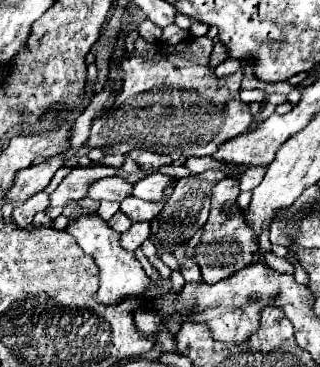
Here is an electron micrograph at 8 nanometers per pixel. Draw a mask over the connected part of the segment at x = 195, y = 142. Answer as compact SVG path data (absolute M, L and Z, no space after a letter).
M189 37L177 45L163 41L135 41L135 53L121 59L123 87L111 111L95 119L89 145L129 153L133 147L143 147L161 155L203 157L213 155L217 147L245 133L253 115L249 105L239 99L239 83L243 71L227 77L215 77L209 69L213 41L209 37Z

